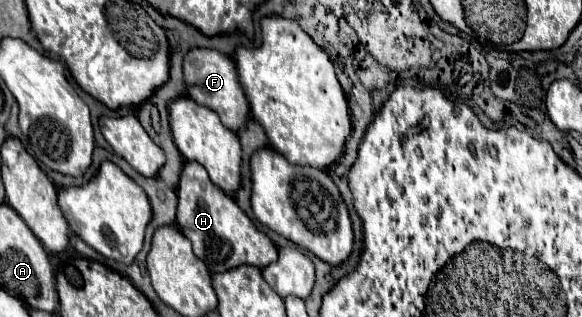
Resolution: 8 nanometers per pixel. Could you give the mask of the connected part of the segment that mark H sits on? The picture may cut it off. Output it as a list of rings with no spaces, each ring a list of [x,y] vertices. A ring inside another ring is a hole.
[[[185,162],[177,196],[177,224],[191,240],[195,256],[201,258],[213,274],[237,268],[241,264],[265,268],[277,260],[277,246],[253,224],[253,220],[237,206],[231,196],[221,192],[211,182],[207,170],[201,164]]]

